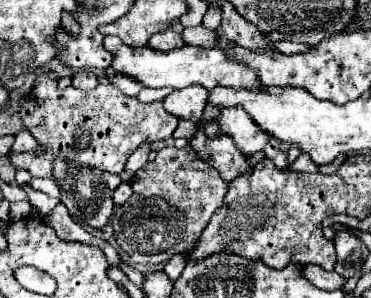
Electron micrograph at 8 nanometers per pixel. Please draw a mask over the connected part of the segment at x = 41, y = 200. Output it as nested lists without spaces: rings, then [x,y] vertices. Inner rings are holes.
[[[25,188],[25,192],[29,194],[29,200],[33,202],[33,206],[35,206],[43,216],[47,216],[49,210],[55,208],[55,206],[61,202],[59,198],[49,198],[47,194],[43,194],[43,192],[35,192],[35,190],[31,190],[31,188]]]

